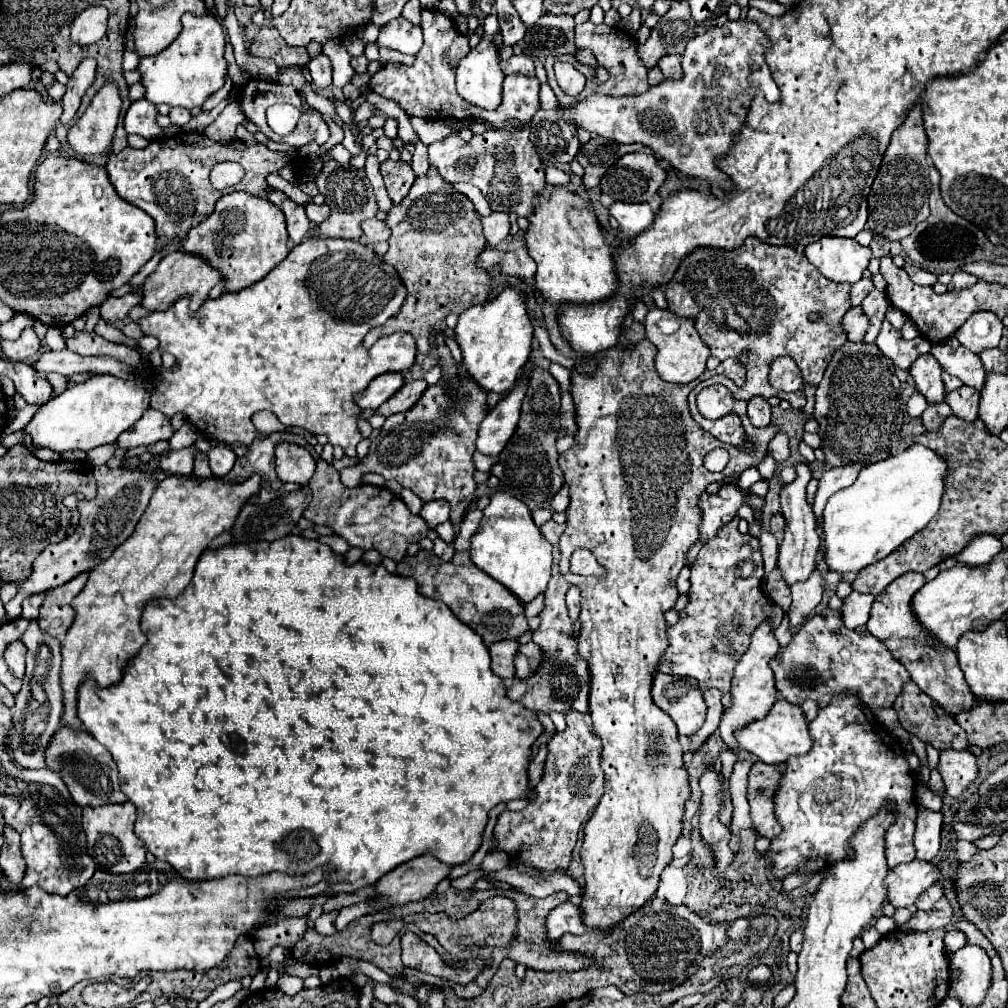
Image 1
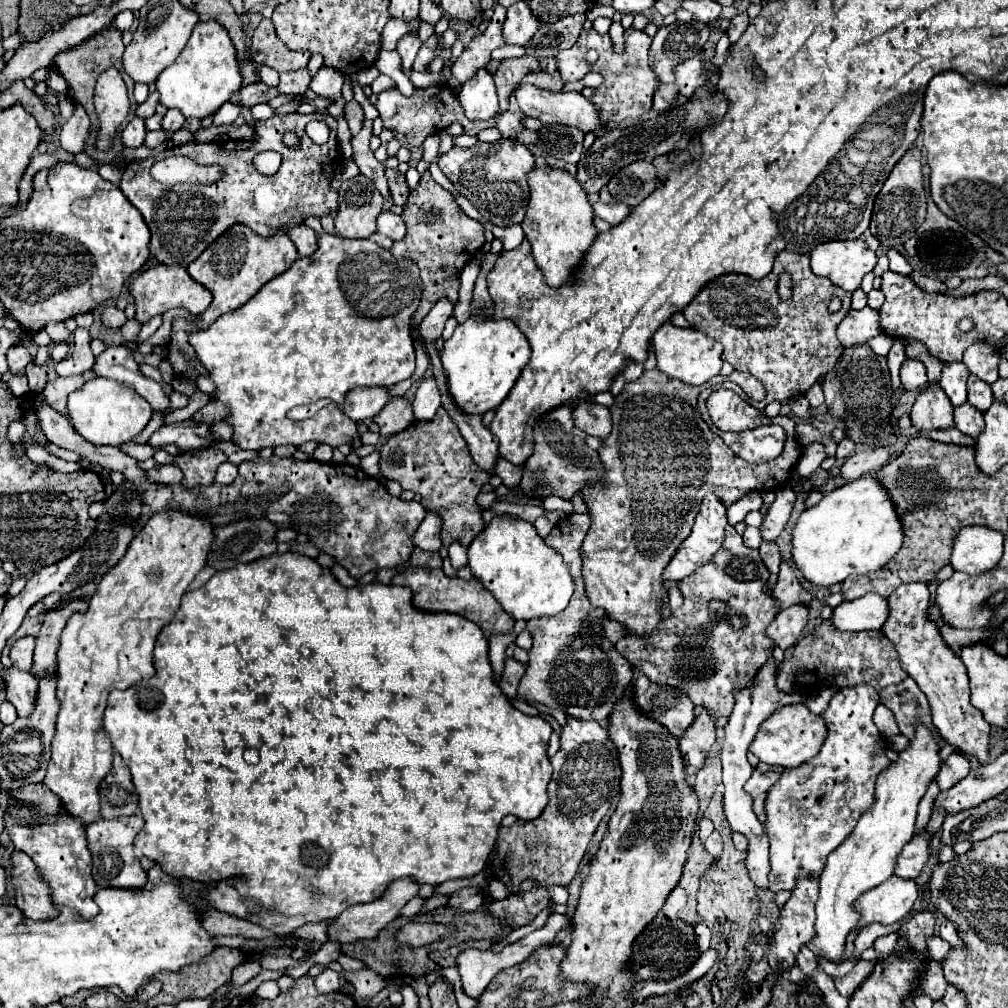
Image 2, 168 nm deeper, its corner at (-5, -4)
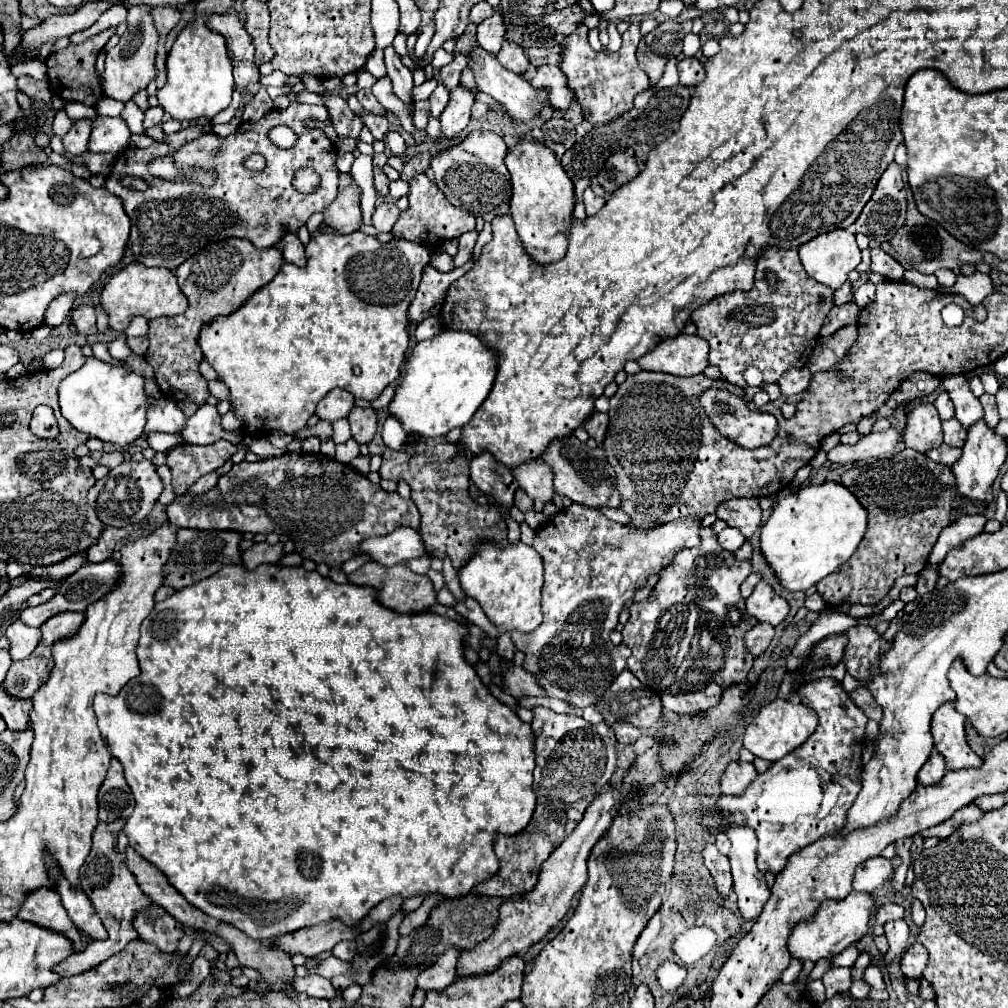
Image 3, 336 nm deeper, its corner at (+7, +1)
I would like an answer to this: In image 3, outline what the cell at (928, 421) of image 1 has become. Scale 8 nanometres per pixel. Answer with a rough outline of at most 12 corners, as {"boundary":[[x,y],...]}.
{"boundary":[[942,443],[928,449],[932,461],[952,467],[962,455],[960,447]]}

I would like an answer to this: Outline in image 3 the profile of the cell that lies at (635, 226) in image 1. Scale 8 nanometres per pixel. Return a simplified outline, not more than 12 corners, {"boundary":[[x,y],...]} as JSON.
{"boundary":[[590,187],[584,191],[588,215],[596,215],[606,199],[594,195]]}

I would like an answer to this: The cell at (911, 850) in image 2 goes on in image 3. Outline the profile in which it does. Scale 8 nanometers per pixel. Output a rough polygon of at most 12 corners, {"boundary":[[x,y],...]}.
{"boundary":[[872,857],[858,865],[854,889],[882,887],[894,873],[892,861]]}

